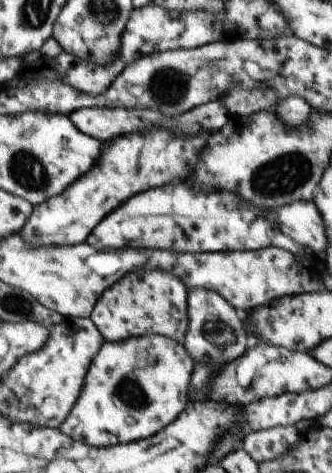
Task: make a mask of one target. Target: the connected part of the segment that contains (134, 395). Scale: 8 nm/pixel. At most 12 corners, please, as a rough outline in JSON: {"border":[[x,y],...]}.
{"border":[[158,335],[105,341],[59,430],[142,441],[186,411],[194,361]]}

